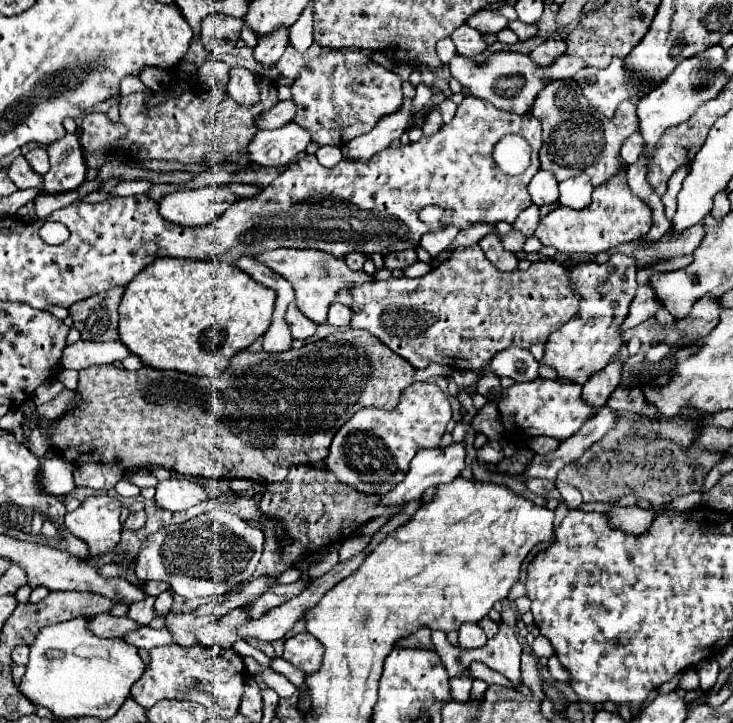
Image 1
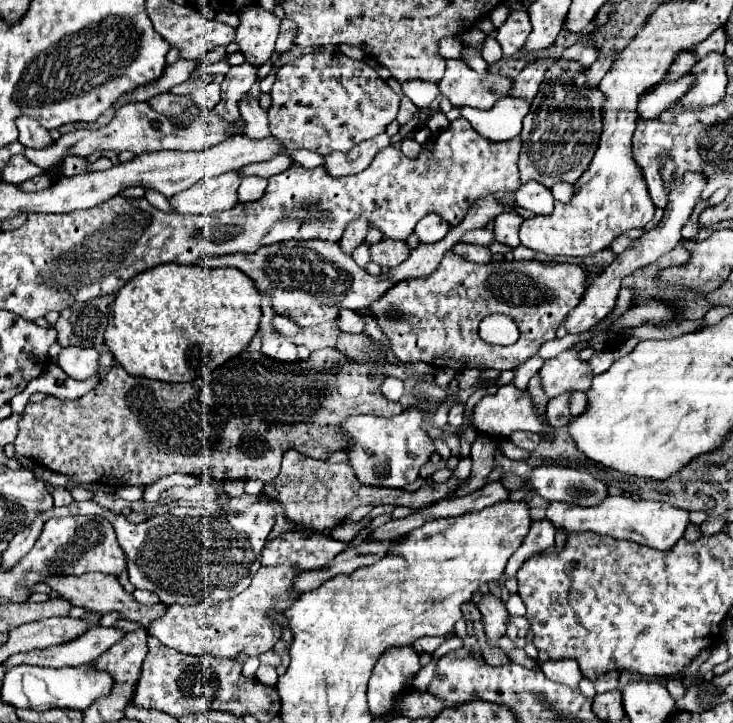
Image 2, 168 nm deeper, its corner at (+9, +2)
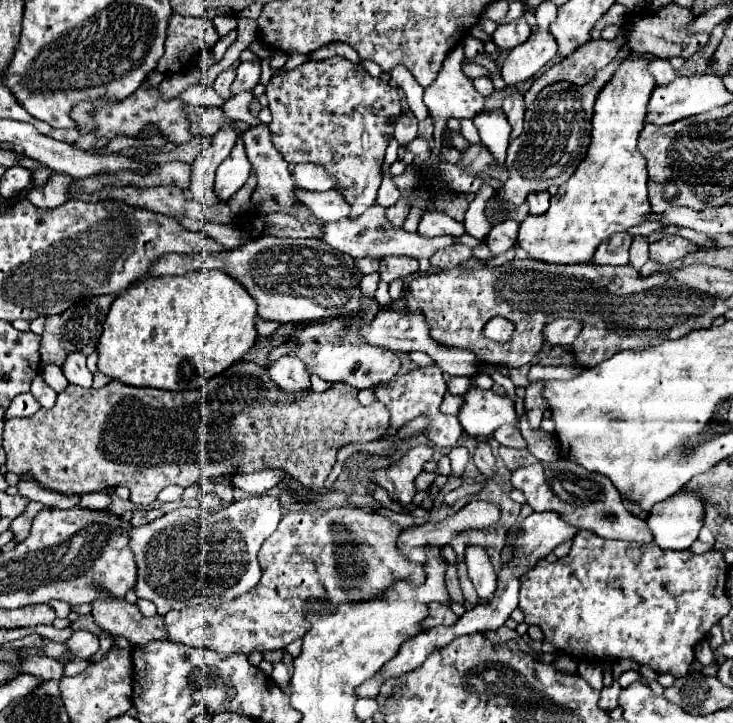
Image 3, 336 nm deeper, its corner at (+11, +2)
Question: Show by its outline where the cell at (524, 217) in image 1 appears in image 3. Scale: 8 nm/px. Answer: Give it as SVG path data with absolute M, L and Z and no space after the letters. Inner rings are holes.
M504 220L488 232L486 246L490 248L492 256L498 256L516 244L516 236L518 236L518 222L516 220Z

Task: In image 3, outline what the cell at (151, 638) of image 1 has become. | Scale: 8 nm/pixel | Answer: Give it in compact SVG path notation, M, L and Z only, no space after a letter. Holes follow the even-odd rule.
M78 630L70 636L66 646L68 646L68 656L62 660L62 664L70 662L74 658L90 660L90 656L94 656L98 650L98 638L88 630Z

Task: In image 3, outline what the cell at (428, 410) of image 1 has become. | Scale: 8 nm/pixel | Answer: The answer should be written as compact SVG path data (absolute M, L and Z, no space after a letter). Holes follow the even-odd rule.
M418 446L408 450L402 460L390 468L382 468L372 472L372 482L380 484L390 500L398 502L400 506L412 504L416 496L416 476L422 472L422 464L432 458L432 448L430 446Z

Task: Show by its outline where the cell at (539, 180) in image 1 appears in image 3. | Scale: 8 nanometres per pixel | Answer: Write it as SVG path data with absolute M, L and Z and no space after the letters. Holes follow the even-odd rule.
M532 192L526 202L528 202L528 206L530 206L530 214L540 216L540 214L544 214L544 212L548 210L548 206L550 206L550 194L548 194L548 192Z

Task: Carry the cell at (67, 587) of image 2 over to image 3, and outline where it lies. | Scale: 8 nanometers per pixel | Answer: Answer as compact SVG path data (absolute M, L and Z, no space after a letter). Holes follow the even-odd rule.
M100 598L92 602L94 622L114 638L126 638L134 646L152 640L166 640L164 620L160 614L146 618L138 606L118 598Z

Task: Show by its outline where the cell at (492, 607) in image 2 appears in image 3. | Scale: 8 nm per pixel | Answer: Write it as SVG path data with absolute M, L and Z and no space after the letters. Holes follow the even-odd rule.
M468 546L466 548L466 566L470 580L480 598L490 598L496 590L496 572L488 558L488 552L482 546Z

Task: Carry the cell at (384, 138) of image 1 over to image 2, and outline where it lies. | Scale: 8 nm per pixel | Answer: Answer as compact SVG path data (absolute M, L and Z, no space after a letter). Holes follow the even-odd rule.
M386 134L374 136L374 140L364 140L362 144L356 144L350 152L332 152L326 156L326 168L332 176L348 176L348 174L358 174L362 172L372 158L376 156L378 150L390 146L390 138Z

